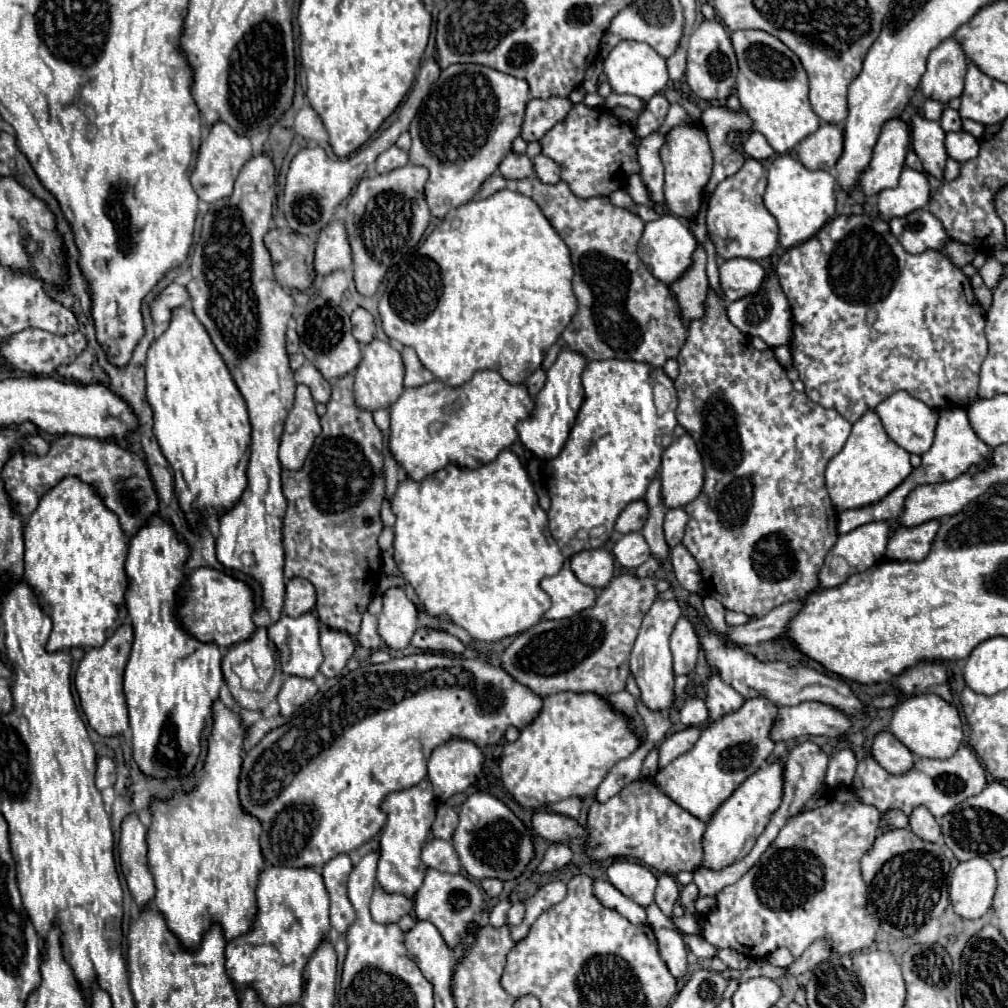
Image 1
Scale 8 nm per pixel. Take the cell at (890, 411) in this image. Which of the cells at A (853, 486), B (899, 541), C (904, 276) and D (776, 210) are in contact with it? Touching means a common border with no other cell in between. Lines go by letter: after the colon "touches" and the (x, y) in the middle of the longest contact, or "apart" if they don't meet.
A: touches (888, 434)
B: apart
C: touches (908, 394)
D: apart

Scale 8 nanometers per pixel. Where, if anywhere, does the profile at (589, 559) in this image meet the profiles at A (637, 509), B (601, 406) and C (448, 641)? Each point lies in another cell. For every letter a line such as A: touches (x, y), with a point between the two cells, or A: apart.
A: apart
B: touches (585, 549)
C: apart

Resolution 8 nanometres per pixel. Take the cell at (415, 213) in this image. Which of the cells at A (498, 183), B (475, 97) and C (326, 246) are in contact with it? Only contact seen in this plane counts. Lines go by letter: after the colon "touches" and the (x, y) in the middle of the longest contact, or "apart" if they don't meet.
A: apart
B: touches (424, 185)
C: touches (345, 231)

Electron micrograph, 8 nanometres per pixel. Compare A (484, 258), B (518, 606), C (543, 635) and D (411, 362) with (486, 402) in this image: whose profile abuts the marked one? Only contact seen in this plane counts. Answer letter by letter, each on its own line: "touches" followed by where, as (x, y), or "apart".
A: touches (474, 373)
B: touches (456, 464)
C: apart
D: touches (421, 384)

